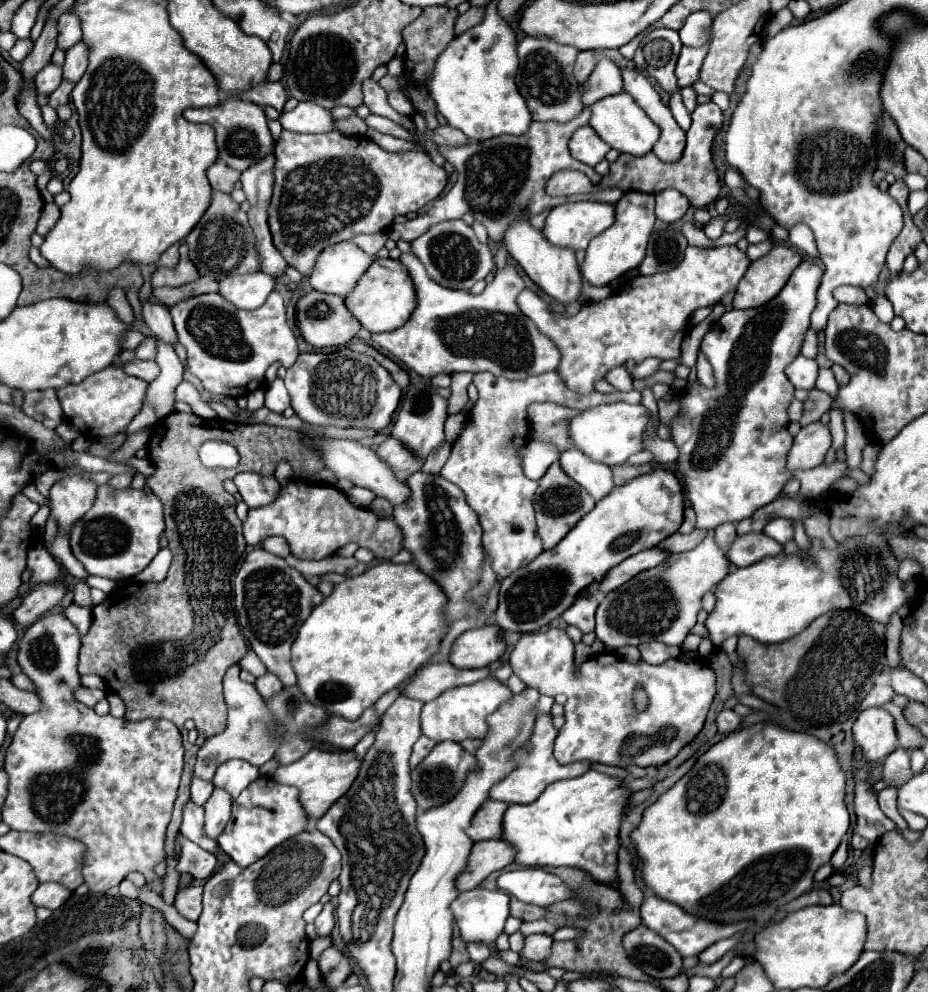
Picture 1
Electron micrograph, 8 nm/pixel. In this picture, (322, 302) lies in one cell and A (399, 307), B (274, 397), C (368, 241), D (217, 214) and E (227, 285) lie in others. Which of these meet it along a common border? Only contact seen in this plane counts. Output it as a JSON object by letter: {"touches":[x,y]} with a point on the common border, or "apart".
{"A":{"touches":[352,313]},"B":"apart","C":"apart","D":"apart","E":"apart"}

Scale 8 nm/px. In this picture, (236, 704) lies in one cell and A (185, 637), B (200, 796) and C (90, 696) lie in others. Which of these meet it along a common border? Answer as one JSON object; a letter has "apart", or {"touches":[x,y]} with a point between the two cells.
{"A":{"touches":[225,702]},"B":{"touches":[203,778]},"C":"apart"}

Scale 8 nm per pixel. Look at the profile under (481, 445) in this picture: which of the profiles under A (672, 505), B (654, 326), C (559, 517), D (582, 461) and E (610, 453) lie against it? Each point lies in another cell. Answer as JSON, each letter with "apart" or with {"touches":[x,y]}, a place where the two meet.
{"A":{"touches":[523,566]},"B":{"touches":[569,386]},"C":{"touches":[535,518]},"D":"apart","E":{"touches":[610,403]}}

